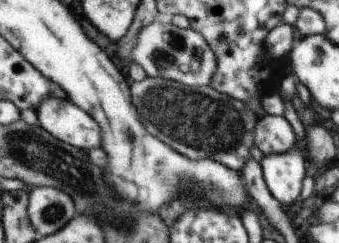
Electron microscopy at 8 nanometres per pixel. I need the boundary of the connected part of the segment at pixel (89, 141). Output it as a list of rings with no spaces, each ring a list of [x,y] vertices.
[[[50,97],[35,111],[39,125],[56,139],[85,152],[102,146],[101,124],[70,100]]]

